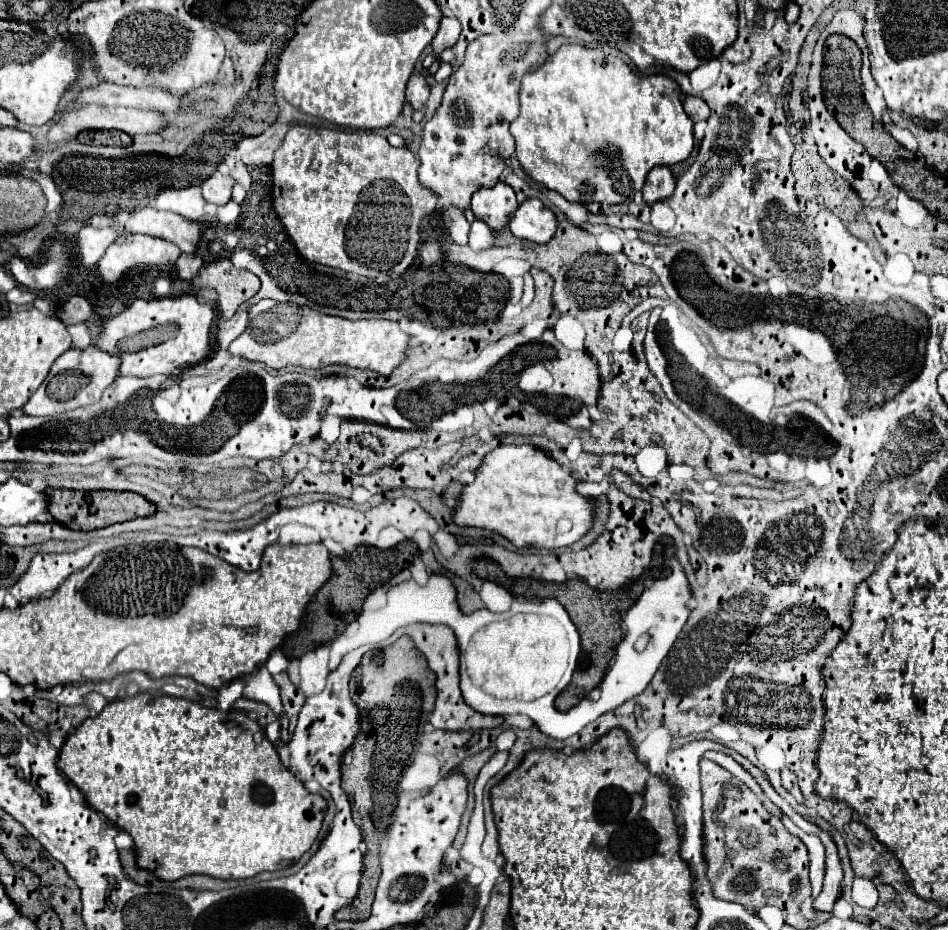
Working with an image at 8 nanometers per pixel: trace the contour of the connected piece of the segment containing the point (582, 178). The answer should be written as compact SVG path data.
M563 44L541 66L527 72L519 102L519 116L511 122L519 164L537 184L559 192L569 202L623 204L643 188L651 168L683 162L693 150L693 122L683 110L677 82L661 74L637 76L621 58L581 44Z

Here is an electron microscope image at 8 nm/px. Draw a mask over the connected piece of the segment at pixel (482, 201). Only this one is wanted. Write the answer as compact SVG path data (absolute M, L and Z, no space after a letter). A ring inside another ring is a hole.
M497 182L491 188L479 188L471 198L471 208L477 218L485 220L495 230L501 230L513 216L517 198L509 184Z

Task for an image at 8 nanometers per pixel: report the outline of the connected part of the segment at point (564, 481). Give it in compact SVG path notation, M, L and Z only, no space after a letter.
M499 446L489 452L483 464L477 468L477 478L465 486L461 494L461 504L455 510L455 524L459 526L475 526L493 530L507 540L511 540L517 548L535 546L535 548L563 548L579 542L591 528L595 518L595 500L577 492L579 480L571 476L563 466L553 460L547 452L535 446Z

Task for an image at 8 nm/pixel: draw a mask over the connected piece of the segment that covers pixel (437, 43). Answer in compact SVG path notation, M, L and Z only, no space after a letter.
M445 16L441 20L441 26L437 30L437 36L433 38L433 50L435 54L441 54L443 50L447 48L453 48L457 44L457 38L461 34L461 24L459 20L451 18L451 16Z

